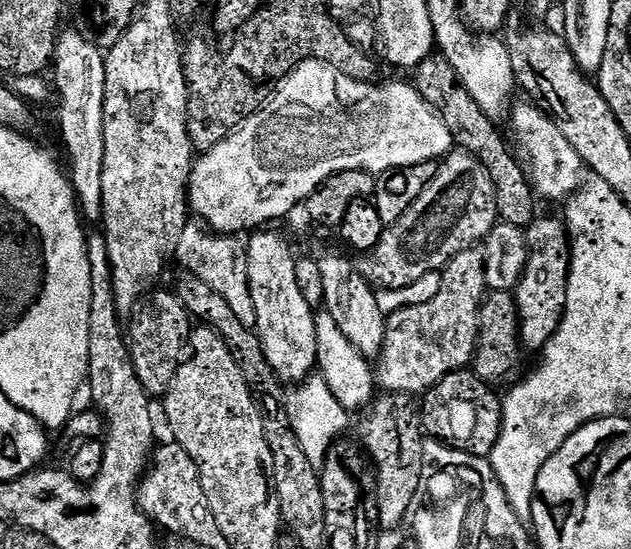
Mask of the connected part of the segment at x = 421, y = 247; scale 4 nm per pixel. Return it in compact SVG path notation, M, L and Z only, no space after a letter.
M455 148L447 153L439 164L432 183L428 183L428 187L420 191L420 199L416 199L416 203L412 203L412 207L408 207L408 211L404 211L404 215L396 219L396 223L385 226L374 249L363 252L358 257L358 274L379 290L403 289L416 283L416 279L424 279L424 275L445 269L450 260L460 255L460 251L473 249L479 243L485 242L486 236L493 231L499 221L492 173L480 159L463 149Z

